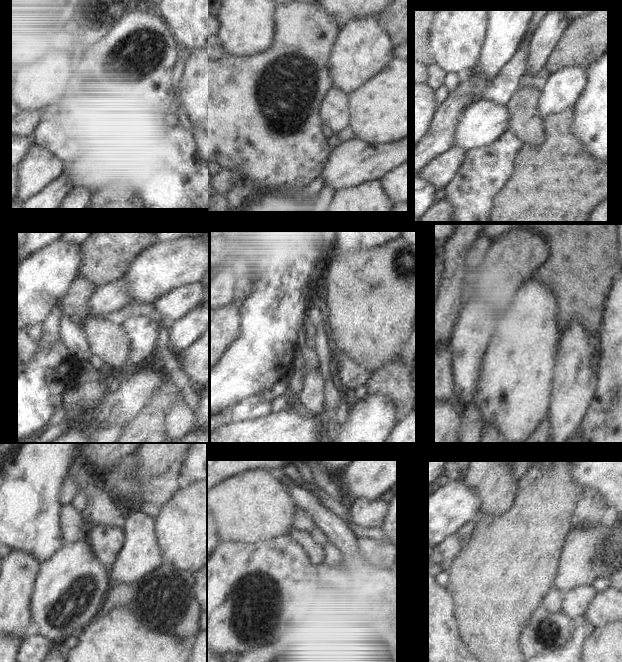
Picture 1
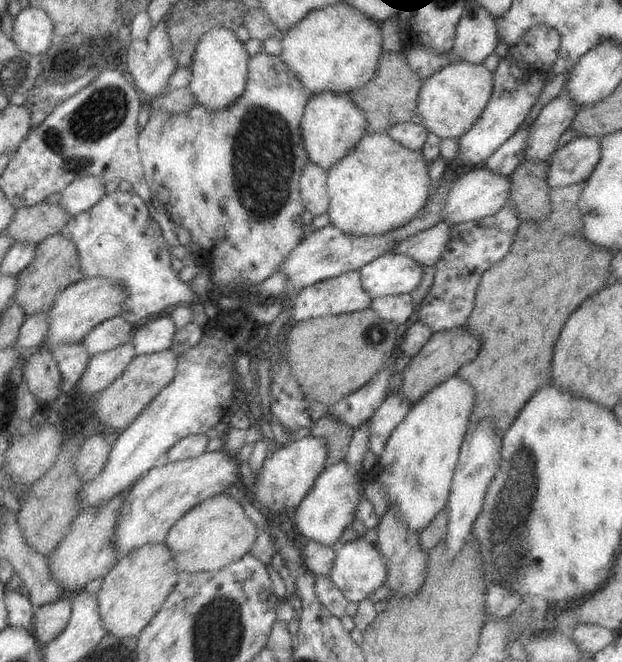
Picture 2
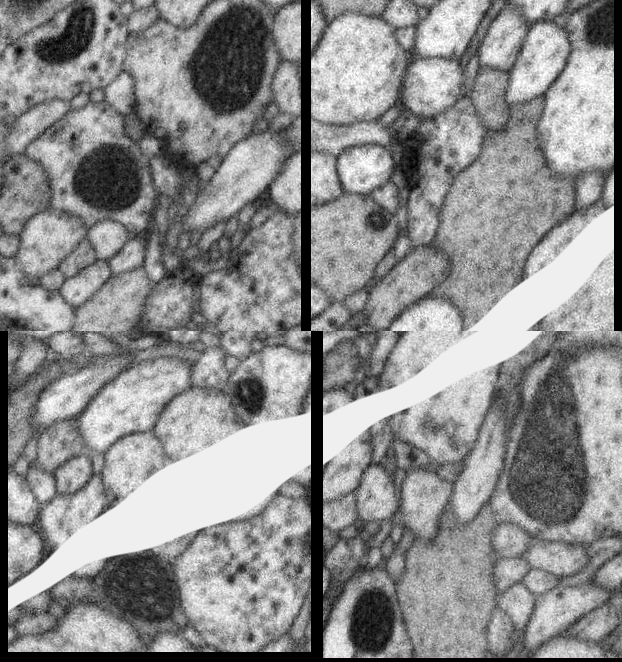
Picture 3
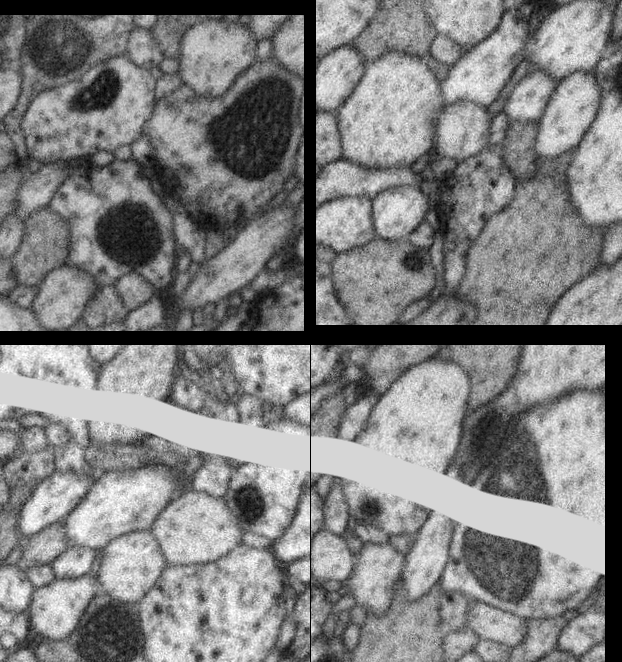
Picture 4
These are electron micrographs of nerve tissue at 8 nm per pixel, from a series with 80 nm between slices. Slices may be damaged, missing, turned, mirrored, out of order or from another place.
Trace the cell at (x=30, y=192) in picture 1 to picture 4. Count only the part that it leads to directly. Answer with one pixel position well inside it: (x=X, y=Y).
(x=0, y=153)

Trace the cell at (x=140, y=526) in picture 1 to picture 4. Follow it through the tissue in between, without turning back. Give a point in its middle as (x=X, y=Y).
(x=56, y=612)

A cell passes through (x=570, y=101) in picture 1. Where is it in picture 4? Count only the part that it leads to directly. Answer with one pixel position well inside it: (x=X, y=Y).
(x=575, y=100)

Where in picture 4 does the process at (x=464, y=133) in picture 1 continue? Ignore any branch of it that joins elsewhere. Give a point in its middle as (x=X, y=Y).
(x=462, y=129)

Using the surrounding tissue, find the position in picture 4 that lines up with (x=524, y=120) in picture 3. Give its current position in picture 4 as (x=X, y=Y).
(x=560, y=162)

